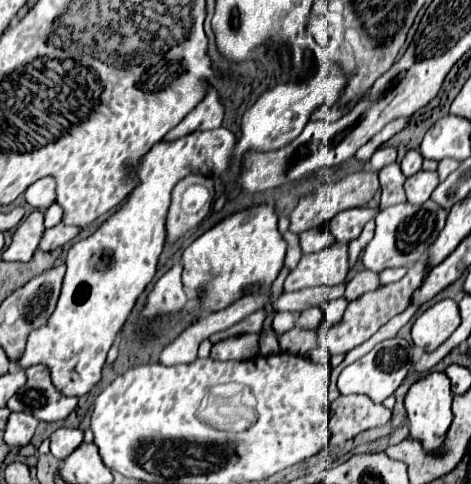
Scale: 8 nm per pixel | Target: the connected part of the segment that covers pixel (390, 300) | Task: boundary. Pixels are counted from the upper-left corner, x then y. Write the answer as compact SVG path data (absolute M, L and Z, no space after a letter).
M419 260L415 266L409 268L409 272L407 272L399 282L379 286L377 290L365 292L365 294L359 296L357 300L351 300L351 302L347 304L347 308L345 308L345 314L343 314L341 322L325 328L323 336L319 338L319 344L325 346L325 348L329 350L329 354L345 354L345 352L353 350L355 346L363 344L363 342L369 340L387 320L391 320L395 314L403 312L403 310L409 306L409 300L411 300L413 290L419 288L419 284L421 284L421 280L425 278L427 272L429 272L429 268L427 268L425 260Z

